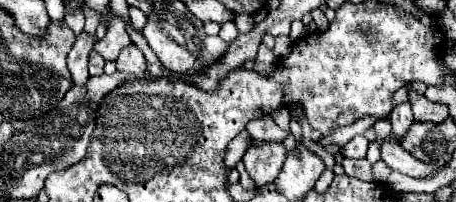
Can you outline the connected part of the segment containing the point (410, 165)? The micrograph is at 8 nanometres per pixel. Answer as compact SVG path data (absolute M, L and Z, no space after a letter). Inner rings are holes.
M385 137L381 143L381 161L385 161L385 165L393 171L399 171L403 175L411 175L411 177L425 177L425 175L433 175L439 167L435 165L423 165L423 161L415 161L403 147L399 141Z

